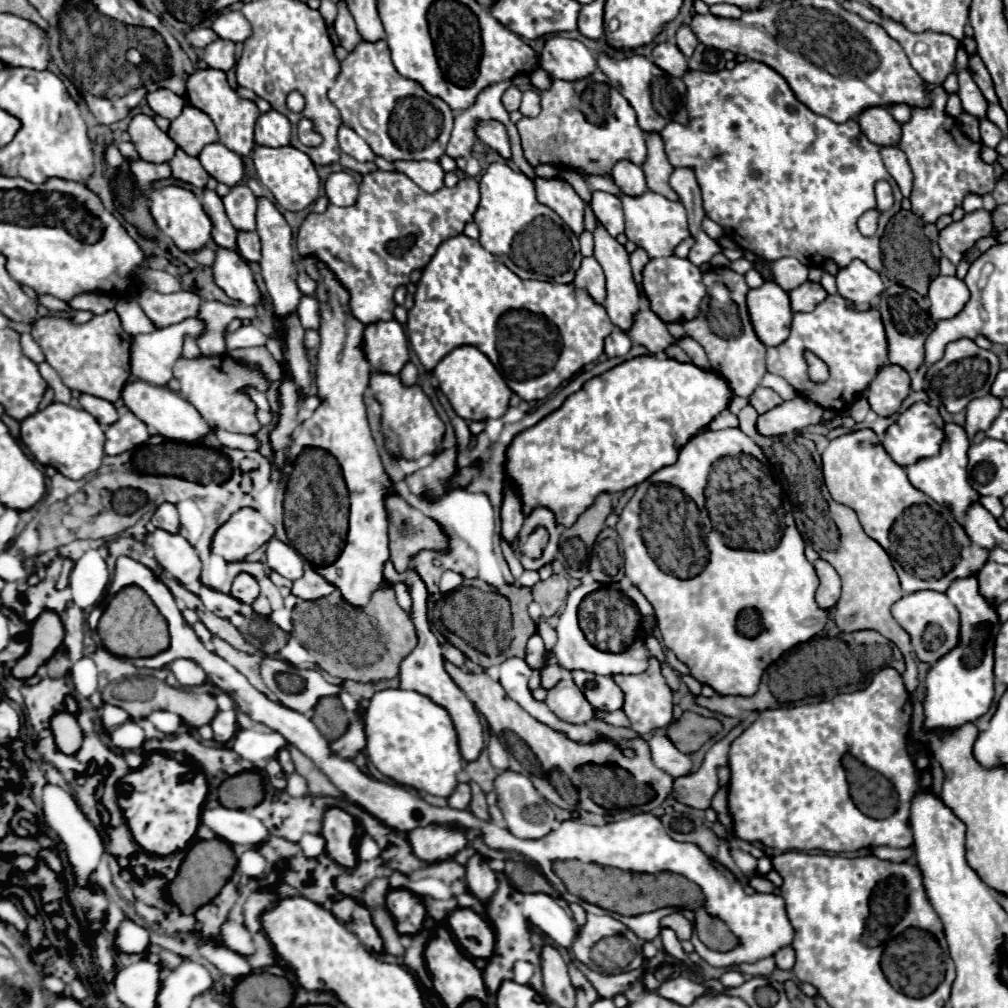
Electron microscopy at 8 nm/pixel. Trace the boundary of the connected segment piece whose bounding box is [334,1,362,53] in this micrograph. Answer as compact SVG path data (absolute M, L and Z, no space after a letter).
M338 1L338 17L336 17L334 29L336 29L336 35L340 39L340 45L348 53L362 41L362 37L360 37L360 33L356 29L356 23L354 23L354 19L350 15L350 11L348 11L346 3L342 3L342 1Z

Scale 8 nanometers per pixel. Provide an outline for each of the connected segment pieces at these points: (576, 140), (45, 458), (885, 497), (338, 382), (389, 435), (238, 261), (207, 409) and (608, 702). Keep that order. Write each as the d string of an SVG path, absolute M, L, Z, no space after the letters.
M591 77L590 81L586 79L586 81L574 81L574 83L554 79L552 87L540 93L540 99L542 99L540 115L534 119L522 117L516 123L520 139L522 139L524 157L532 167L548 163L548 165L572 167L580 173L604 177L604 173L610 175L612 167L622 159L632 161L634 165L642 165L646 161L646 143L644 143L646 135L638 127L634 109L628 105L628 101L620 93L616 93L616 98L609 98L610 115L612 115L610 121L598 127L584 119L580 111L580 93L592 81L600 83Z
M50 403L20 423L20 439L42 465L58 469L68 479L96 473L104 459L104 433L90 413L68 404Z
M862 429L862 431L852 431L842 437L832 439L822 453L822 475L824 475L824 485L828 493L832 495L832 499L836 503L842 503L854 509L860 517L860 523L866 535L878 541L886 549L886 553L898 563L894 565L894 569L906 593L916 593L922 589L944 593L952 585L954 579L970 577L972 573L984 567L988 559L988 549L980 549L978 545L972 545L970 537L956 523L956 519L948 511L942 513L940 505L936 505L928 495L920 493L908 481L906 471L900 465L896 465L892 457L888 457L888 453L880 445L874 431Z
M306 257L302 259L306 273L316 281L318 293L316 299L320 303L320 349L316 363L316 385L320 407L312 413L310 419L302 423L302 431L294 437L288 447L288 457L296 457L304 447L320 447L328 449L342 467L348 491L350 491L350 529L348 541L336 563L328 567L318 567L316 571L334 585L342 599L352 607L368 605L372 593L384 585L384 563L388 561L388 519L384 511L384 493L394 491L392 483L382 467L378 447L372 439L366 407L362 401L364 391L370 381L370 363L362 353L362 335L366 325L356 321L348 307L348 291L338 283L338 279L322 265L320 261Z
M374 373L370 389L376 401L382 405L382 431L386 437L386 449L392 455L402 455L404 459L418 459L424 453L440 453L440 441L444 437L444 423L436 415L430 399L422 393L418 385L406 387L394 375Z
M216 247L216 263L212 267L216 285L234 301L244 305L260 305L262 293L254 281L248 263L236 253Z
M180 357L174 365L174 375L180 381L180 393L182 397L196 407L196 411L208 421L218 425L220 429L232 431L232 433L256 433L260 429L260 423L256 419L256 405L252 399L248 399L242 389L252 385L260 391L268 389L268 381L264 375L250 365L240 365L232 357L198 357L198 359L184 359Z
M570 671L570 675L592 707L602 711L622 709L624 693L620 691L620 687L614 683L612 677L594 675L588 671Z

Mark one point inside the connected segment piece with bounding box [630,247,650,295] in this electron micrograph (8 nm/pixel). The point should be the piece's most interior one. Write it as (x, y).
(638, 259)

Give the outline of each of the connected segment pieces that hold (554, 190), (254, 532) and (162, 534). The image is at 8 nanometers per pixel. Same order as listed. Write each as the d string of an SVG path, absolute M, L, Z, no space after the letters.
M540 179L534 181L538 201L556 211L562 221L572 229L572 233L580 235L584 231L584 207L586 203L578 197L578 193L562 179Z
M254 509L236 511L212 537L210 551L224 561L242 561L272 537L270 523Z
M156 529L152 533L152 549L158 565L168 571L178 583L190 585L200 579L200 559L194 551L194 547L182 537L182 535L172 535L166 531Z

